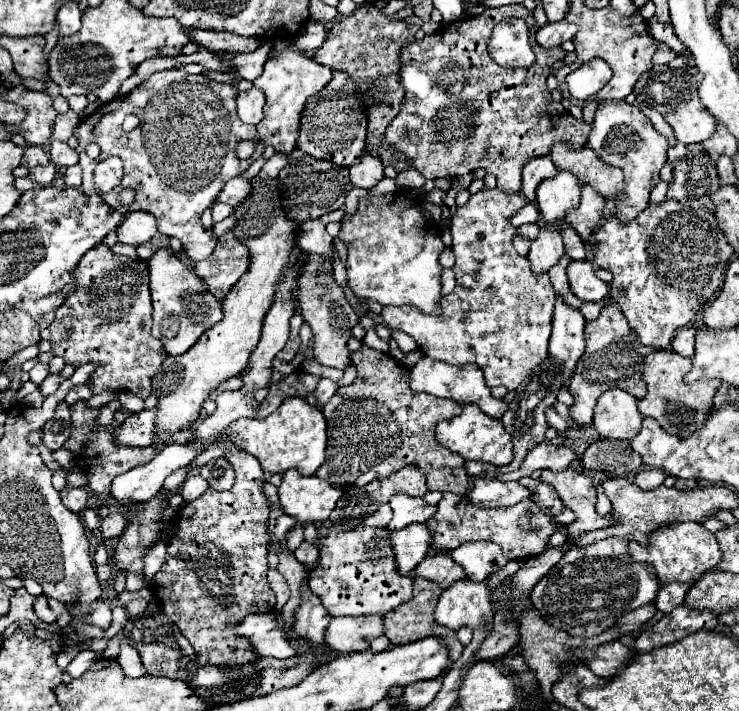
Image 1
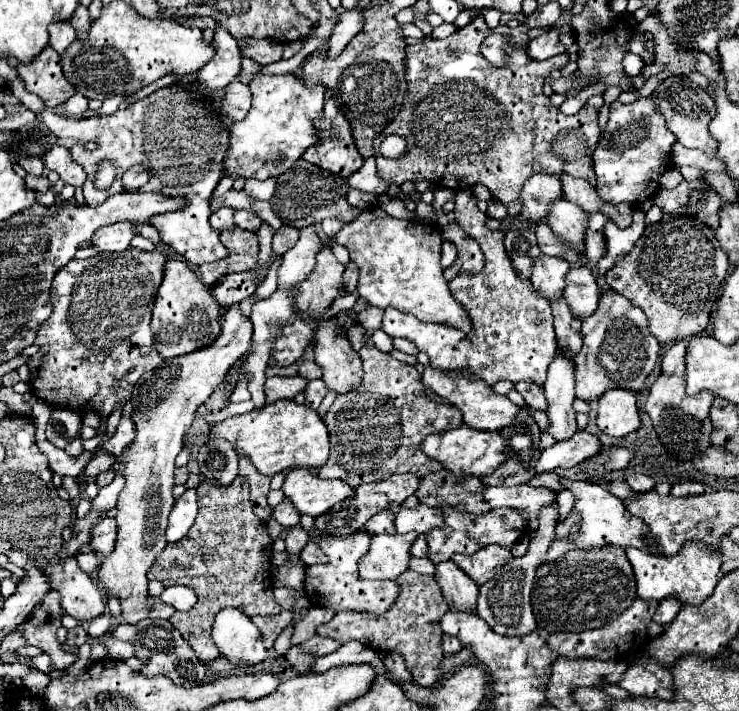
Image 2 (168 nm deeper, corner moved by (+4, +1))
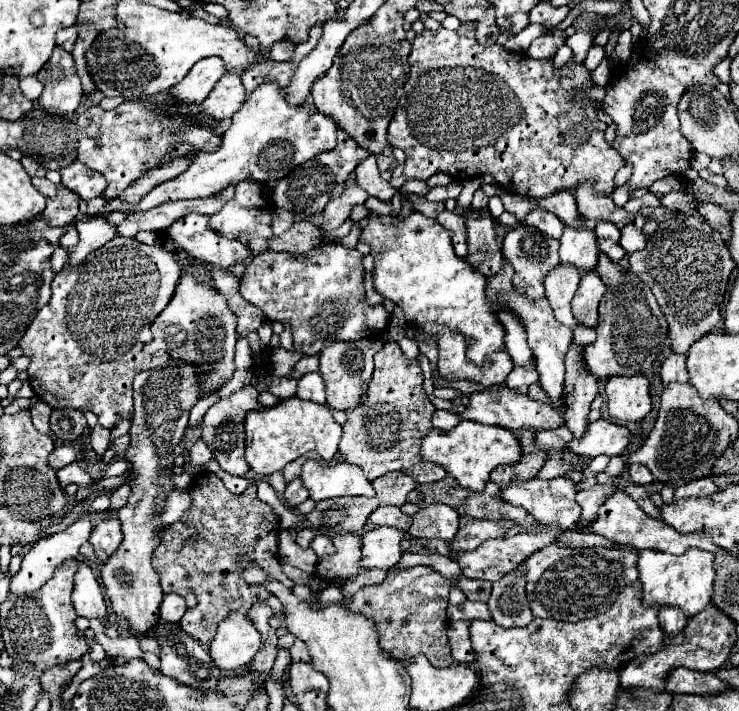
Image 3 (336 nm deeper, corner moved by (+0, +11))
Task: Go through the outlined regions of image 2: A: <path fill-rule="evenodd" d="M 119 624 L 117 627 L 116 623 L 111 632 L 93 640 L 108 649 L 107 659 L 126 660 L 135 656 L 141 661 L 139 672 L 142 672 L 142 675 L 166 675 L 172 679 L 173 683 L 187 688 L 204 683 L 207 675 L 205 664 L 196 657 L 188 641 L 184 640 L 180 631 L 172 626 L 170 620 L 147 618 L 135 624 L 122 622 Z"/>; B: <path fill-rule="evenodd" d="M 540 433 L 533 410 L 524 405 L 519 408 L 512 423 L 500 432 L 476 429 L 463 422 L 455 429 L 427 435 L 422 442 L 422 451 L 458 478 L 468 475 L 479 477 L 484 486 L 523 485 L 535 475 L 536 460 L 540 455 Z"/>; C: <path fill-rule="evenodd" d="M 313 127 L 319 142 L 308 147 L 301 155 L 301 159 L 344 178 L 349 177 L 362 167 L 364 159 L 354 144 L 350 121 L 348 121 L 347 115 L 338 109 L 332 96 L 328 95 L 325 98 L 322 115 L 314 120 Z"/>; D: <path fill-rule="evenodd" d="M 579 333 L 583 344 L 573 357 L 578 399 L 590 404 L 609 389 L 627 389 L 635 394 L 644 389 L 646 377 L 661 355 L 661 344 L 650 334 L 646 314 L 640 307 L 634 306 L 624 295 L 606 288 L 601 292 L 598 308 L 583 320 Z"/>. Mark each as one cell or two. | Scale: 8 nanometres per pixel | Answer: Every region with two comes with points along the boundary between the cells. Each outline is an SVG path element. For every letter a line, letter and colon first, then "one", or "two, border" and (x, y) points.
A: two, border (112, 631), (117, 638), (126, 640), (132, 646), (134, 655)
B: two, border (499, 432), (505, 445), (503, 448), (504, 461), (481, 478)
C: one
D: one

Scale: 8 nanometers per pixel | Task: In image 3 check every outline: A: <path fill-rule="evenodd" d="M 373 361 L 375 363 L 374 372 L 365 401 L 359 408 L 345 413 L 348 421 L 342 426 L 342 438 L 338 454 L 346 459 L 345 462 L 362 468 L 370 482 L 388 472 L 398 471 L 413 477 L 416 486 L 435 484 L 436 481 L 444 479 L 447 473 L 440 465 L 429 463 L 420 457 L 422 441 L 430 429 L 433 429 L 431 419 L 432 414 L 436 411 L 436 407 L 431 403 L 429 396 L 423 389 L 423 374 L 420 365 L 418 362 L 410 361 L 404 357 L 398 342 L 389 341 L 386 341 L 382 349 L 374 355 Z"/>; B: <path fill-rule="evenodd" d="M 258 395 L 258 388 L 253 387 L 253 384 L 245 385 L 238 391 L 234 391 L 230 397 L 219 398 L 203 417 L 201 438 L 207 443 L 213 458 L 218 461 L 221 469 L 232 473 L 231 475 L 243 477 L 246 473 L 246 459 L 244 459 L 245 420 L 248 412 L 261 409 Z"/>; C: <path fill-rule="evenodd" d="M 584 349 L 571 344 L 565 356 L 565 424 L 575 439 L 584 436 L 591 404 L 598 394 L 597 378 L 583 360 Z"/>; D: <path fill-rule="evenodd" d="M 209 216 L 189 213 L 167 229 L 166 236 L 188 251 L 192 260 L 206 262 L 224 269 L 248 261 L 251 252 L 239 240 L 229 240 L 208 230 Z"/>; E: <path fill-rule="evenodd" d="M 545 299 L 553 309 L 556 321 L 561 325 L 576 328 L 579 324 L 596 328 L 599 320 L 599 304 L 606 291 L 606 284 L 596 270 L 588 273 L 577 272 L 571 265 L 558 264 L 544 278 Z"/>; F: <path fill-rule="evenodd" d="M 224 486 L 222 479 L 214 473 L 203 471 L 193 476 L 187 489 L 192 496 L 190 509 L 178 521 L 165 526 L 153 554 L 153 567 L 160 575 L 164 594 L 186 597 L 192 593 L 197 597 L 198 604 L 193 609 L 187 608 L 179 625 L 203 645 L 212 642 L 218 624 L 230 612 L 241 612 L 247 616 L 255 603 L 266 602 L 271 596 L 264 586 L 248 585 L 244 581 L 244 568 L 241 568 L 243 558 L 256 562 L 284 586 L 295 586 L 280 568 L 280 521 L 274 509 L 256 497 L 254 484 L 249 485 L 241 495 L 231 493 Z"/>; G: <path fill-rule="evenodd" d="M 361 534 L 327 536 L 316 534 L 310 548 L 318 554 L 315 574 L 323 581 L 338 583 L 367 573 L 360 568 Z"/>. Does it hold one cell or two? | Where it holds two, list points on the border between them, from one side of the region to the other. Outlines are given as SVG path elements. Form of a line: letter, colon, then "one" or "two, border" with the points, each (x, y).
A: one
B: one
C: one
D: one
E: two, border (581, 274), (575, 293), (570, 301), (571, 312), (579, 323)
F: one
G: two, border (332, 537), (334, 551), (329, 555), (319, 558)

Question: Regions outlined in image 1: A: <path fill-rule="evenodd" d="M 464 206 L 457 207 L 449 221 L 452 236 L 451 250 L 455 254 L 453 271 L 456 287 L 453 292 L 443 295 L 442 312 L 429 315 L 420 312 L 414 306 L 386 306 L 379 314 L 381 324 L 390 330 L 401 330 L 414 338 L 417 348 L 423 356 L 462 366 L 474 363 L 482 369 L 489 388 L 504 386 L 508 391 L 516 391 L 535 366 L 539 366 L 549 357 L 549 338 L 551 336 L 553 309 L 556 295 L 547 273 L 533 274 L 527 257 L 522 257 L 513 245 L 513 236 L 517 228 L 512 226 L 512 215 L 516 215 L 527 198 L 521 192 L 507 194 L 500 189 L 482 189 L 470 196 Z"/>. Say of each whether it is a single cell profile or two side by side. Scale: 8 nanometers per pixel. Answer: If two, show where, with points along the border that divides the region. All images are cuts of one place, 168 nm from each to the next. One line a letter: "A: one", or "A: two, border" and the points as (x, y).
A: one

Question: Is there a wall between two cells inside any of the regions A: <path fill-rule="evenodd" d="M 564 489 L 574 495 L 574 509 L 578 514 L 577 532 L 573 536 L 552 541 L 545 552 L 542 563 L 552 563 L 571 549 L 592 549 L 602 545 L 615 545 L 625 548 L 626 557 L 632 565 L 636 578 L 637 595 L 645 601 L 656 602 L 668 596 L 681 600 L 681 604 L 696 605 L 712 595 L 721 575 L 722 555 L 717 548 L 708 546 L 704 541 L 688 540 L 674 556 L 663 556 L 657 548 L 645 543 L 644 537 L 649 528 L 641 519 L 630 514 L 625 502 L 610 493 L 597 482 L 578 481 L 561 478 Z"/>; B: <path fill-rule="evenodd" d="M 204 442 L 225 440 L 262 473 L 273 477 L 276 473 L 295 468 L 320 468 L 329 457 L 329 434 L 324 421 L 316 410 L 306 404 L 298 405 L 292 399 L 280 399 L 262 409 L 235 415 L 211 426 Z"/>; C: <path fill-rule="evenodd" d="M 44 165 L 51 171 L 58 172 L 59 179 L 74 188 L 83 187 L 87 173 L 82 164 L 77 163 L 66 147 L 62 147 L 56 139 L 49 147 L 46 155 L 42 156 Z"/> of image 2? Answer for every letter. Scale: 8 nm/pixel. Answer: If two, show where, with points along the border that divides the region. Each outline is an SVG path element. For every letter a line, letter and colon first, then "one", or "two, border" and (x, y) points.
A: two, border (625, 548), (636, 546), (652, 553), (659, 553)
B: one
C: one

